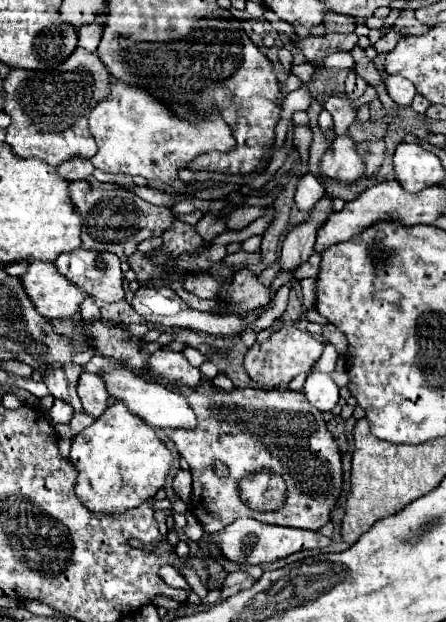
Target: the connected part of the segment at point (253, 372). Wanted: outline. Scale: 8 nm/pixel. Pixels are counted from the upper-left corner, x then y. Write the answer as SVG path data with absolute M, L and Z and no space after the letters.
M282 326L266 342L262 344L256 342L254 346L248 348L244 356L244 368L256 384L260 384L266 390L274 390L282 384L288 384L296 374L310 372L312 366L322 356L322 350L324 350L324 344L318 338L314 338L310 332L302 332L296 326Z

